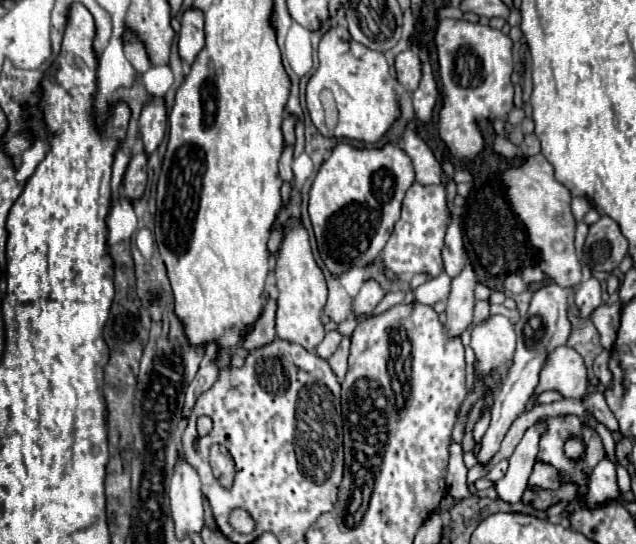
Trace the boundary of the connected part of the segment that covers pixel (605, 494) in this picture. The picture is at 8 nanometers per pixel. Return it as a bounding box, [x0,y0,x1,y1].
[583,456,619,506]

